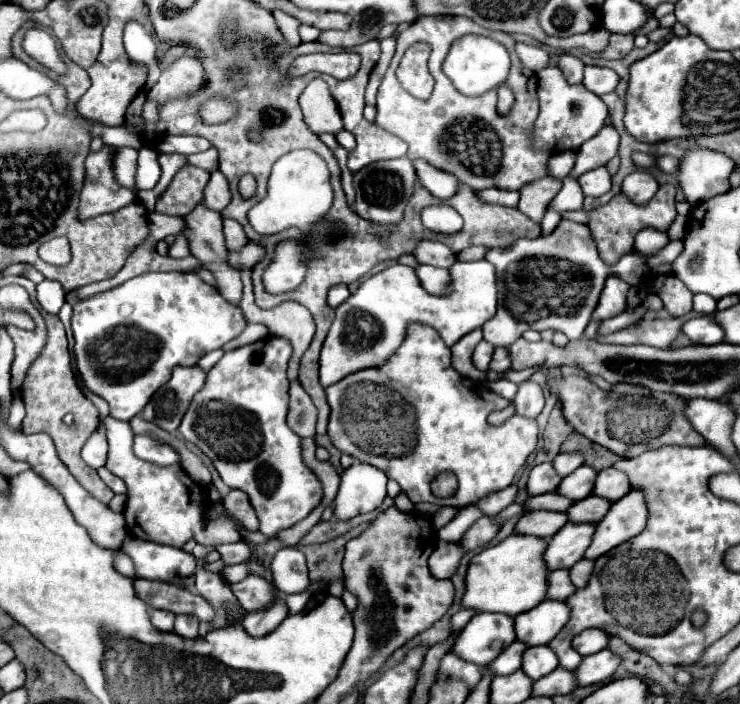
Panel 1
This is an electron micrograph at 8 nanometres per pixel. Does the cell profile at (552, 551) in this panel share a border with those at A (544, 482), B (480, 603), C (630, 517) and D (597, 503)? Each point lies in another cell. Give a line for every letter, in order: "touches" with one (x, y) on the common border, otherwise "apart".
A: apart
B: touches (543, 557)
C: touches (590, 540)
D: touches (581, 523)

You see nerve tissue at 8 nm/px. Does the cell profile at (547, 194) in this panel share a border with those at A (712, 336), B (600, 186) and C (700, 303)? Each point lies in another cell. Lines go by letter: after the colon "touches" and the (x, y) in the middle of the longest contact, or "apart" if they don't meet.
A: apart
B: apart
C: apart

